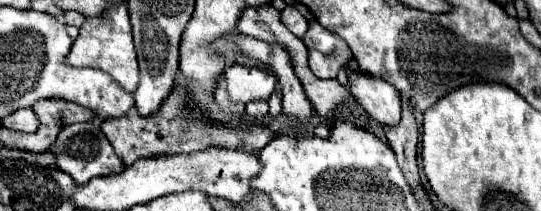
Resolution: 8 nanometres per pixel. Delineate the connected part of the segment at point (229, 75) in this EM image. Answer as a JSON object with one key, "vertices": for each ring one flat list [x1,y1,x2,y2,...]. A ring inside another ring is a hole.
{"vertices":[[227,66,225,68,225,80,227,80,227,92,231,102,247,104,253,100,269,100,275,78,267,72,261,72,257,68,245,68,245,66]]}

